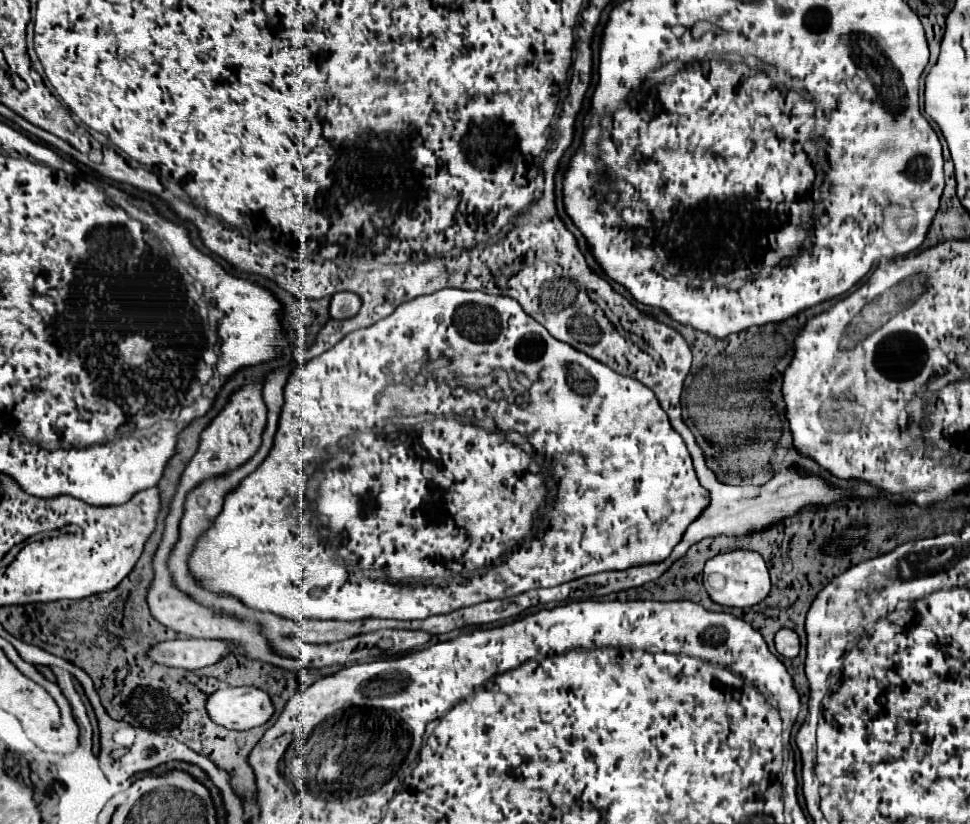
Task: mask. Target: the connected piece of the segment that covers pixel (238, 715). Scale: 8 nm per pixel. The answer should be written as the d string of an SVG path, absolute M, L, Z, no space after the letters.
M222 686L208 698L206 710L214 722L230 730L250 730L254 726L262 726L274 714L270 696L260 688L250 686Z

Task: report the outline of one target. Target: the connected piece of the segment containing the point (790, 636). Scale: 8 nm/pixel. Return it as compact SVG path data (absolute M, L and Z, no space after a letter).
M782 628L776 632L774 644L776 644L776 652L782 654L784 658L796 658L800 652L798 634L794 630L788 630L788 628Z

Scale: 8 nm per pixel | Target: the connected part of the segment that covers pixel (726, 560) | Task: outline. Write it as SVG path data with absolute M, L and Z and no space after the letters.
M734 550L728 554L718 554L706 562L704 568L704 588L712 602L728 608L750 608L760 604L770 592L770 576L766 562L758 552Z

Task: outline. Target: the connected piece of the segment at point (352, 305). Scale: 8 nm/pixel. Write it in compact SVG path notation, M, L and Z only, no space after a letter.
M338 292L332 296L332 304L330 304L330 316L334 320L348 320L352 316L358 314L362 306L362 300L358 294L354 292Z

